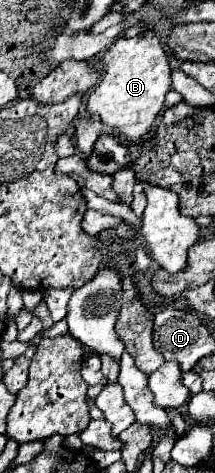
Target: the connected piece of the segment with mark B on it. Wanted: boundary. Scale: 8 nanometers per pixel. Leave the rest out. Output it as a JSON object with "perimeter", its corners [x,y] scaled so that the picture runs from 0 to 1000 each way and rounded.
{"perimeter":[[[688,61],[614,82],[558,78],[474,116],[474,171],[409,205],[409,239],[474,247],[474,260],[540,268],[577,290],[633,298],[679,285],[763,226],[763,205],[800,184],[791,133],[735,74]]]}

